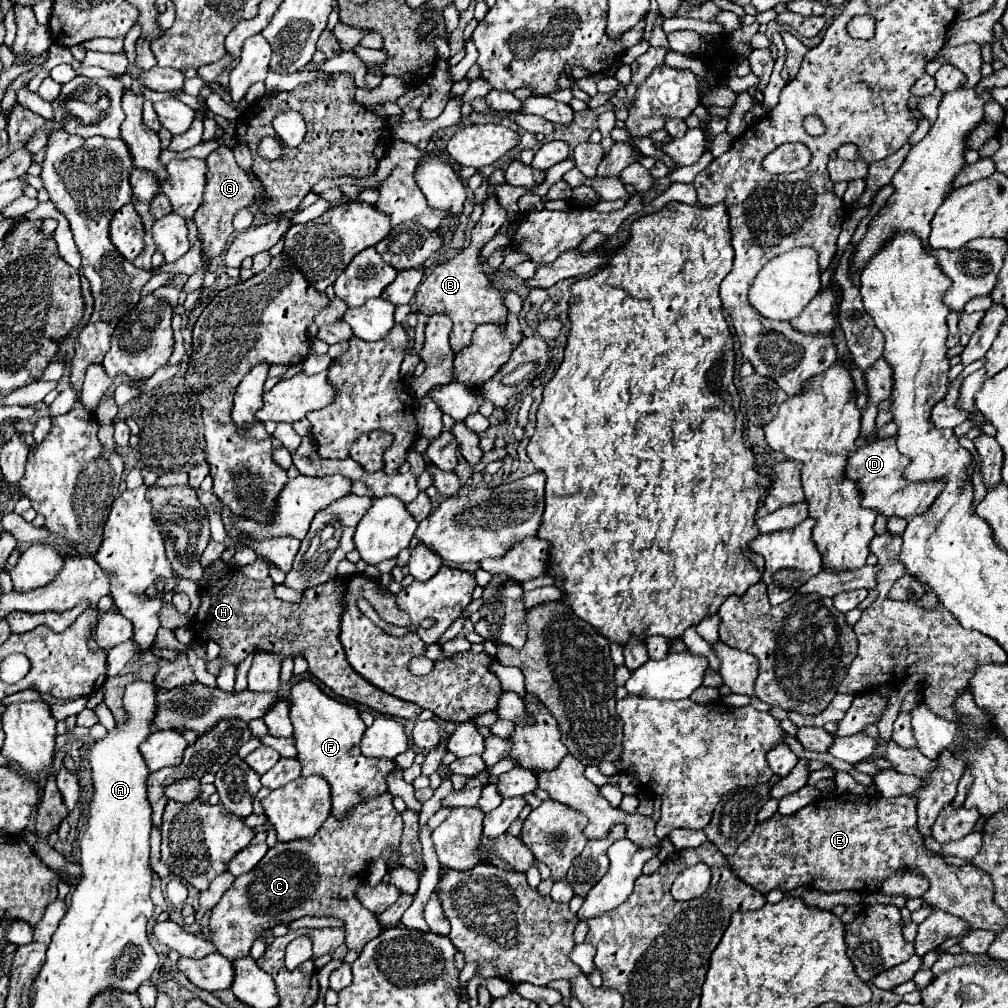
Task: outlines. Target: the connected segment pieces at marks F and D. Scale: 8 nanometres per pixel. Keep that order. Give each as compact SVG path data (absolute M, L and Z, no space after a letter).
M303 679L291 689L291 723L295 727L297 759L303 765L303 777L319 775L329 781L333 795L331 815L343 819L359 801L383 795L387 791L387 777L395 771L395 761L367 759L359 743L365 733L365 723L357 707L327 697L315 683Z
M895 437L889 439L873 439L869 443L863 443L853 457L849 455L847 465L845 465L845 477L857 481L859 493L861 493L861 505L877 511L883 517L903 517L903 519L913 519L917 515L923 515L931 503L935 501L937 493L941 493L943 483L911 483L903 479L903 469L909 463L905 455L897 453L895 447Z

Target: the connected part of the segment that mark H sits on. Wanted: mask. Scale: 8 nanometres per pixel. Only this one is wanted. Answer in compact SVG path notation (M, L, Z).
M239 569L229 571L223 579L213 581L209 587L201 591L201 605L191 619L191 629L195 633L195 641L207 643L215 641L221 651L215 661L209 661L205 669L211 675L219 675L223 663L239 665L249 653L275 653L283 661L285 657L301 655L307 661L307 671L325 683L333 693L347 701L355 701L361 705L371 707L377 713L403 717L403 719L417 719L423 711L419 705L401 701L371 683L367 683L361 675L353 671L347 663L345 653L339 641L339 623L343 613L343 593L345 585L341 579L331 579L325 585L311 587L303 593L303 601L299 605L285 603L275 597L273 581L267 577L263 581L245 579Z

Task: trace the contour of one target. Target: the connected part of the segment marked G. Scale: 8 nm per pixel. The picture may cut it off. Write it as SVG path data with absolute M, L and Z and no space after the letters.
M225 145L207 157L207 167L209 173L207 173L207 187L205 187L205 203L197 209L193 221L197 223L197 229L203 237L203 249L207 251L207 257L213 259L219 253L223 253L227 239L233 233L231 221L235 213L243 207L253 207L257 203L257 197L261 197L261 183L237 165L233 151Z

